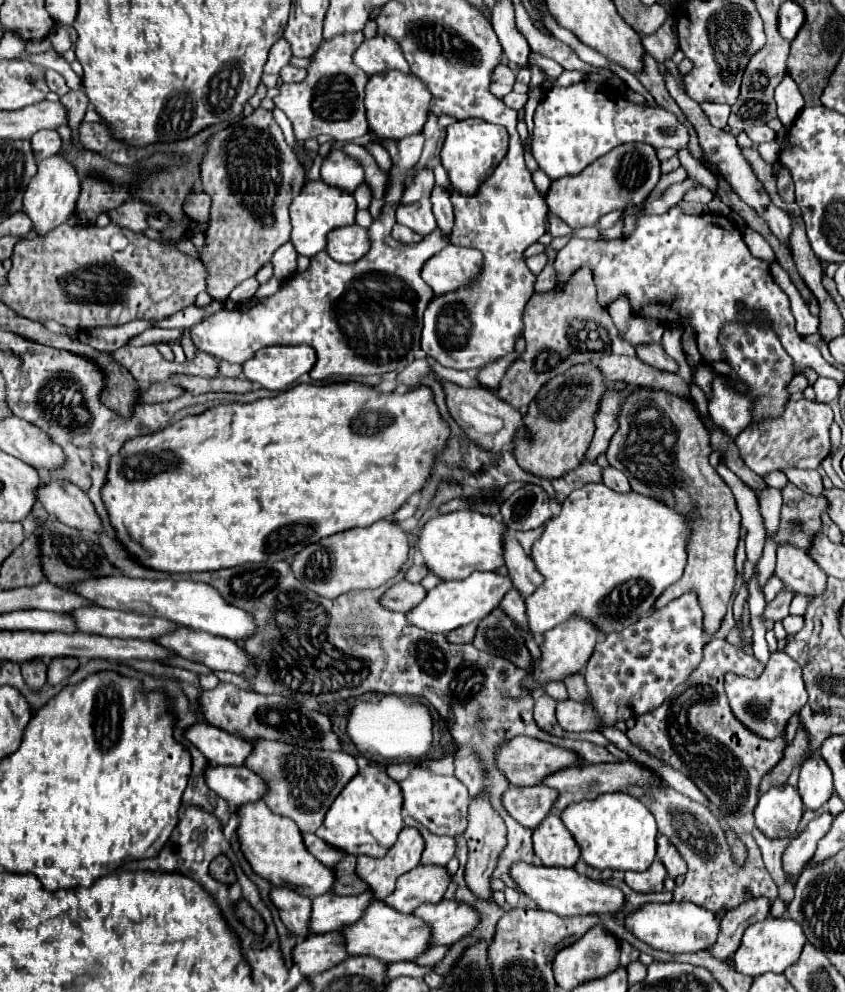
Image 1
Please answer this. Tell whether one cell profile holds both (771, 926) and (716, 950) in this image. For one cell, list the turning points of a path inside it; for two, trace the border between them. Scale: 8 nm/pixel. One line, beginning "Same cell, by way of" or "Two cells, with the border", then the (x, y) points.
Two cells, with the border (733, 956), (740, 946), (744, 931), (750, 925), (764, 921), (766, 917), (770, 916)

